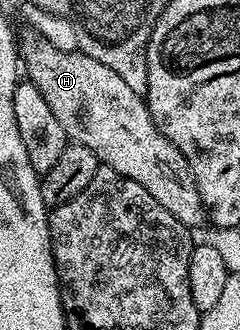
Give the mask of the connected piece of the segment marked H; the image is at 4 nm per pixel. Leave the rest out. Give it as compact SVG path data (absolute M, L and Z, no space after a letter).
M31 28L19 31L18 58L27 81L42 92L46 104L50 104L50 112L54 112L58 124L62 124L69 143L77 142L90 148L101 164L142 184L142 188L146 188L146 192L150 192L150 196L183 226L205 225L206 207L198 192L194 172L190 172L190 164L186 164L186 156L162 136L150 116L147 101L134 92L118 72L106 68L106 64L98 64L94 56L79 49L54 48L50 40Z

